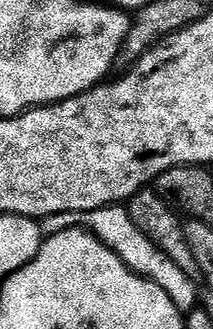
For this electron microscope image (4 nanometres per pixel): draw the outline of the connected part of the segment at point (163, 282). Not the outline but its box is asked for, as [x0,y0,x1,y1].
[40,206,196,302]

